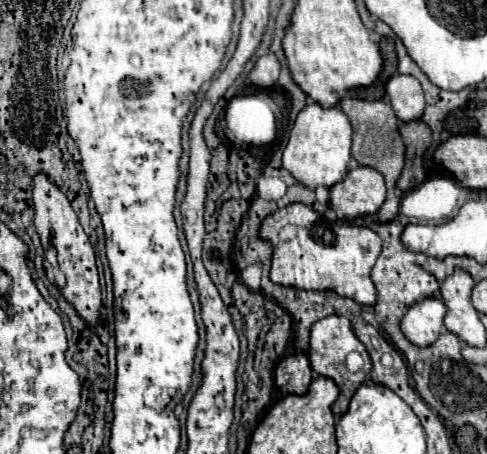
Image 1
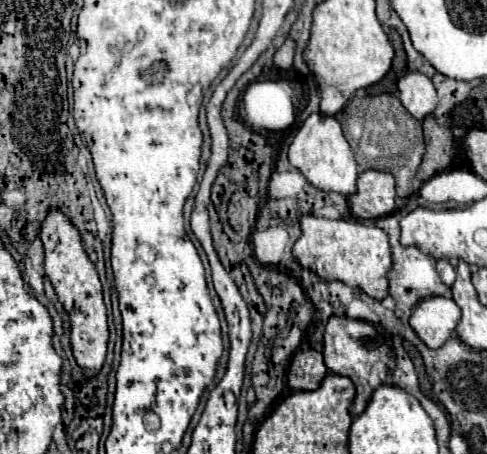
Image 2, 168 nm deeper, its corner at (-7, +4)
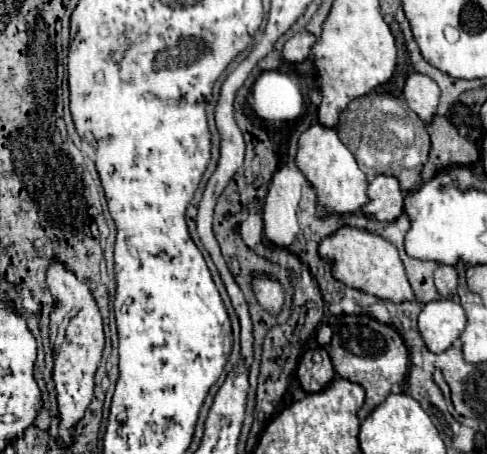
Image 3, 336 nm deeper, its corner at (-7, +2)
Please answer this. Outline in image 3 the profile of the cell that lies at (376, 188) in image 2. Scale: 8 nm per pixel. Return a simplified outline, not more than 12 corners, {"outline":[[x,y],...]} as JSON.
{"outline":[[394,176],[368,184],[366,218],[392,222],[404,212]]}

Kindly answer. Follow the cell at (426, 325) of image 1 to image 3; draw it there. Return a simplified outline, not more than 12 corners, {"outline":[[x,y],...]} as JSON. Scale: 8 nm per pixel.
{"outline":[[454,300],[428,302],[418,316],[430,352],[448,350],[466,328]]}

